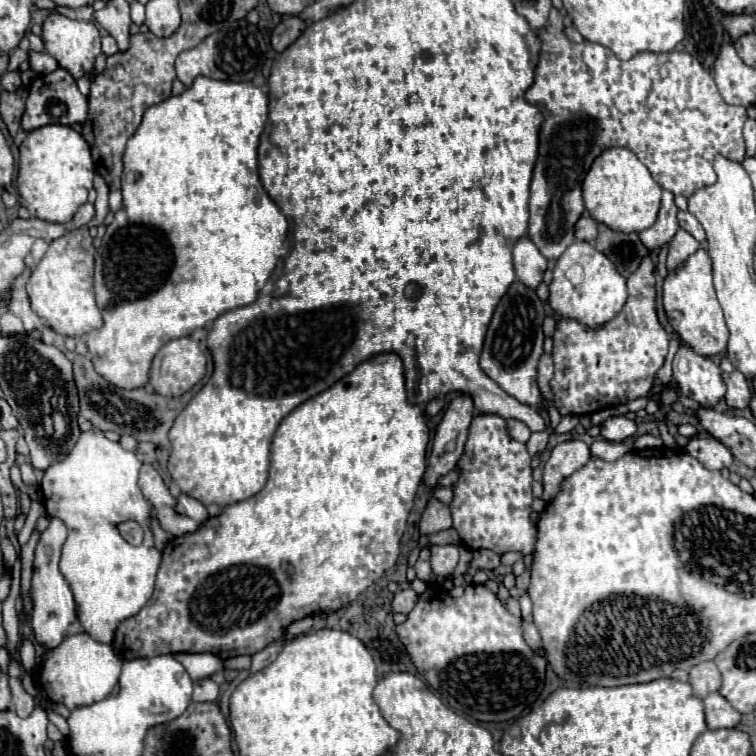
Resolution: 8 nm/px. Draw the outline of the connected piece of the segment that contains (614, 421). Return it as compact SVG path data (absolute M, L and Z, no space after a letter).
M611 416L601 426L601 436L605 440L613 440L613 442L631 438L631 436L635 436L635 432L637 432L637 424L625 416Z

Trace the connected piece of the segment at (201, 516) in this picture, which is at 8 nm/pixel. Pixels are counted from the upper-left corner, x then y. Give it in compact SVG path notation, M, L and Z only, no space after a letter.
M181 494L177 498L177 512L193 518L195 522L205 522L205 518L209 516L207 514L207 508L199 500L195 500L195 498L187 496L187 494Z

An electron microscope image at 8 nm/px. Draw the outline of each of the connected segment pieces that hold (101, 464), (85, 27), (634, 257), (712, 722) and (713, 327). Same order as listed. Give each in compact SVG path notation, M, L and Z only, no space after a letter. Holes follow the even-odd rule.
M91 428L83 432L75 444L75 448L59 462L53 462L41 480L41 492L43 492L43 506L47 510L47 516L63 520L67 526L67 542L63 544L63 554L59 562L59 570L65 576L65 580L71 586L71 592L75 596L77 606L77 618L83 626L83 630L97 642L111 644L115 630L119 622L135 616L151 598L153 586L155 586L155 574L161 562L161 552L153 546L153 534L149 530L147 518L151 512L151 506L143 498L137 476L139 476L141 462L135 456L135 452L125 450L119 442L111 442L103 436L101 430ZM121 522L139 522L139 526L145 532L145 540L141 546L131 546L123 536L119 534L117 526Z
M51 12L45 18L41 38L43 38L45 50L59 62L61 68L67 68L73 74L73 78L81 78L85 72L91 72L95 66L95 58L101 52L101 36L93 22L69 20L59 12Z
M599 224L599 236L593 244L599 252L609 254L609 260L615 264L617 272L629 278L641 264L641 260L649 254L637 234L613 232L605 224Z
M719 692L709 694L705 700L705 722L709 730L719 730L719 728L735 728L741 720L741 714L737 714L737 710L733 710L733 706L729 706L729 702L725 702L725 698L721 698Z
M703 248L697 250L697 254L691 254L677 270L667 274L663 282L663 308L673 330L697 354L711 358L725 352L729 330L711 282L711 258Z

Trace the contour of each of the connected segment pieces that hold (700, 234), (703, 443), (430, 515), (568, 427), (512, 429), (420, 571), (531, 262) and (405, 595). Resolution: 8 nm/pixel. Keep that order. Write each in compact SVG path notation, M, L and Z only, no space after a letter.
M679 210L679 212L677 212L677 220L679 220L679 226L681 226L683 230L687 230L689 234L693 234L699 242L705 240L705 230L703 230L703 226L697 222L697 218L695 218L693 214Z
M691 438L683 448L687 454L697 458L707 470L723 470L731 466L731 452L715 438Z
M431 498L427 502L425 512L421 514L419 520L419 532L421 534L435 534L441 530L451 528L451 514L449 514L449 506L445 506L443 502Z
M567 415L562 417L558 426L554 429L555 433L564 434L571 432L579 424L579 417L575 415Z
M513 418L507 420L507 430L509 430L509 434L511 434L515 440L519 440L519 442L527 442L529 436L531 436L531 430L529 430L523 422L513 420Z
M421 550L417 562L415 562L417 578L431 578L431 566L429 566L429 550Z
M523 236L513 248L513 260L517 278L535 290L543 280L543 272L547 270L547 258L527 236Z
M407 588L407 590L399 590L391 602L393 612L401 612L401 614L409 614L409 610L413 610L413 606L417 604L417 594Z

